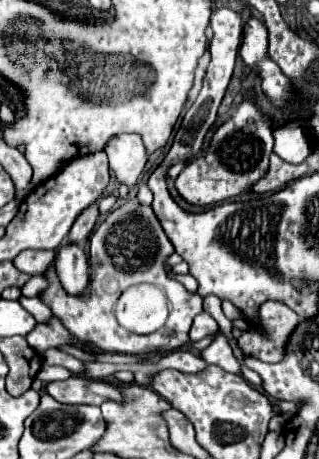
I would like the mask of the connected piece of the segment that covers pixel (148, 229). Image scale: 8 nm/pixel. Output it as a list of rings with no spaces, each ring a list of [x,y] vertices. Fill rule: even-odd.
[[[127,202],[121,208],[109,212],[89,238],[89,276],[91,282],[85,296],[71,296],[61,288],[61,282],[53,268],[45,272],[49,278],[49,288],[41,292],[43,302],[53,310],[53,314],[65,324],[65,328],[83,342],[89,342],[103,352],[115,354],[169,354],[179,350],[189,342],[189,330],[193,319],[203,311],[203,298],[195,292],[185,290],[183,284],[171,280],[165,274],[165,260],[173,254],[173,244],[165,236],[161,224],[157,222],[151,206],[141,206],[139,202]],[[137,282],[151,282],[159,286],[169,298],[169,318],[159,332],[133,334],[127,332],[115,318],[115,302],[125,288]]]

